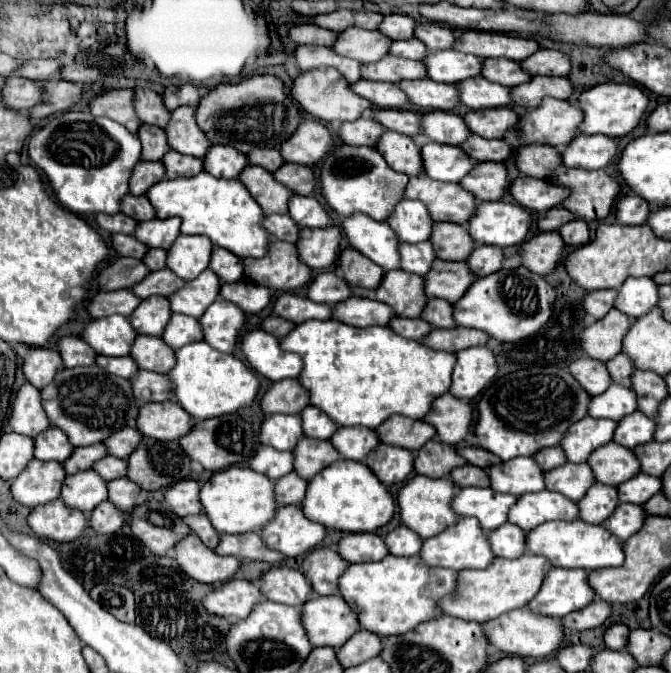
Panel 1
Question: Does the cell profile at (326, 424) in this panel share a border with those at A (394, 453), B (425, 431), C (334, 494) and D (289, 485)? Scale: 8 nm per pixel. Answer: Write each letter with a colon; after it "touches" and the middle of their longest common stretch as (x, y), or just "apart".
A: apart
B: apart
C: apart
D: apart

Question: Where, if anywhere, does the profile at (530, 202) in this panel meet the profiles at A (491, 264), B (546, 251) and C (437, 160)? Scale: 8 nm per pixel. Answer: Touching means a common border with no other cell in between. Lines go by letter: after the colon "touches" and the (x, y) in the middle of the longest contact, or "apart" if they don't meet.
A: apart
B: apart
C: apart

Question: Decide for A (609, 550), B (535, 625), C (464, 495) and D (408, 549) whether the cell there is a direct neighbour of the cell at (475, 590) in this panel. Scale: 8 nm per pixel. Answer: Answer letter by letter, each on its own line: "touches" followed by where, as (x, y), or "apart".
A: touches (541, 556)
B: touches (504, 612)
C: apart
D: apart

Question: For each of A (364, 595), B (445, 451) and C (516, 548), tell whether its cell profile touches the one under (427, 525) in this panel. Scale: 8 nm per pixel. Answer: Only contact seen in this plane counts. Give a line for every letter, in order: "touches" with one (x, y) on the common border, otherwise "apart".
A: apart
B: touches (430, 476)
C: apart

